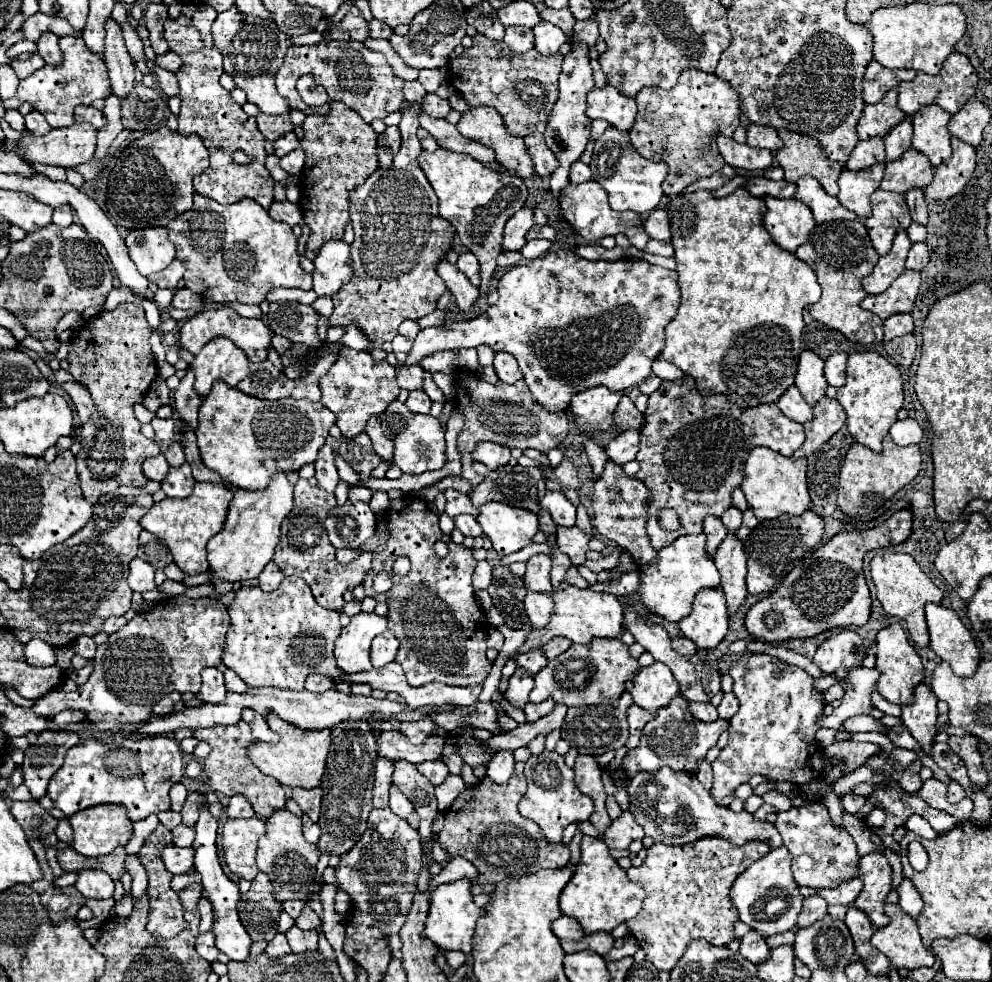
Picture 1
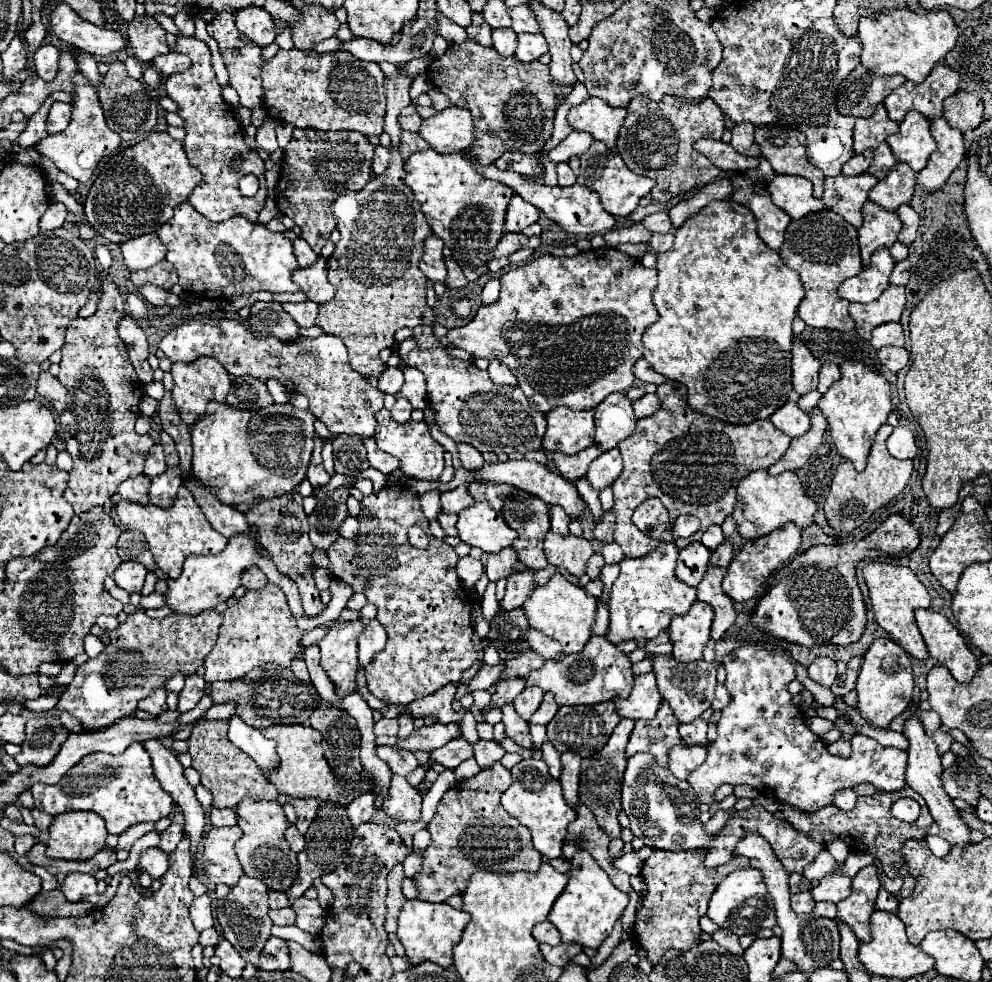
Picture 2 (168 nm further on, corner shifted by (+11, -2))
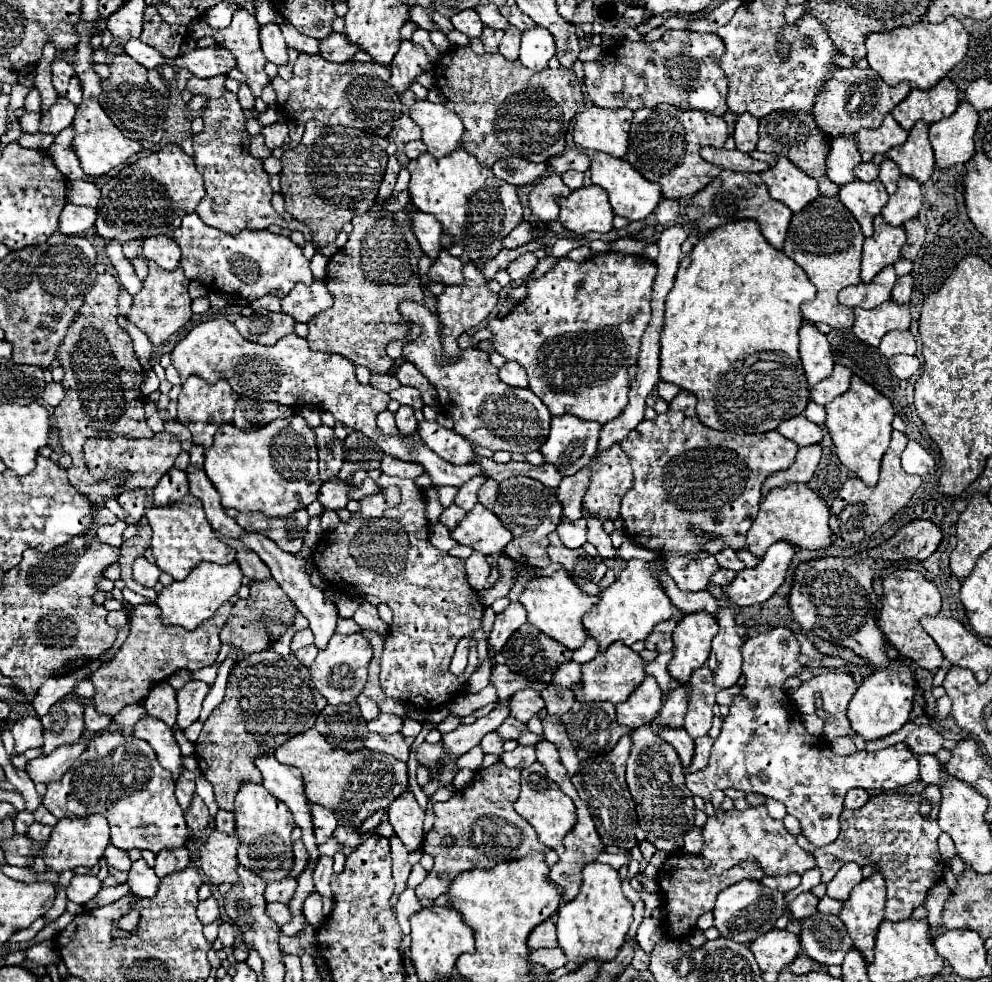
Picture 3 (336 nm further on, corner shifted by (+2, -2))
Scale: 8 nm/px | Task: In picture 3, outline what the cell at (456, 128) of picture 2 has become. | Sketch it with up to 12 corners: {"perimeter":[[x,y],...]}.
{"perimeter":[[426,99],[408,109],[434,157],[462,149],[462,119]]}

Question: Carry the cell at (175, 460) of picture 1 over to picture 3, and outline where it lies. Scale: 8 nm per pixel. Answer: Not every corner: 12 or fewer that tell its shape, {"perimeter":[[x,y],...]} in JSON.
{"perimeter":[[88,439],[86,465],[98,479],[130,471],[126,489],[156,487],[174,467],[180,441]]}

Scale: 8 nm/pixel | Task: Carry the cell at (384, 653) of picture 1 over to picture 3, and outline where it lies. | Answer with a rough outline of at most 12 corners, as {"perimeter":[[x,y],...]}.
{"perimeter":[[360,603],[352,617],[362,629],[388,635],[374,605]]}

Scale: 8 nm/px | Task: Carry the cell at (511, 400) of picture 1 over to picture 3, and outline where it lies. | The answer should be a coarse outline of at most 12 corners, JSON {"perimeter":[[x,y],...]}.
{"perimeter":[[438,319],[402,355],[436,387],[454,431],[492,451],[530,453],[552,415],[530,389],[502,383],[488,353],[438,365]]}

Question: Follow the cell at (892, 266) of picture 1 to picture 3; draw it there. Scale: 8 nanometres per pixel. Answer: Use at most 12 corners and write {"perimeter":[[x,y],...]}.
{"perimeter":[[884,267],[870,283],[850,285],[838,301],[874,309],[890,299],[898,275]]}

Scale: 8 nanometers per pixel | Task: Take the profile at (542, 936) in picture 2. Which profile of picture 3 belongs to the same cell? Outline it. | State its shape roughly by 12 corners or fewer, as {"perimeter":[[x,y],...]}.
{"perimeter":[[548,919],[528,937],[530,949],[556,947],[556,925]]}

